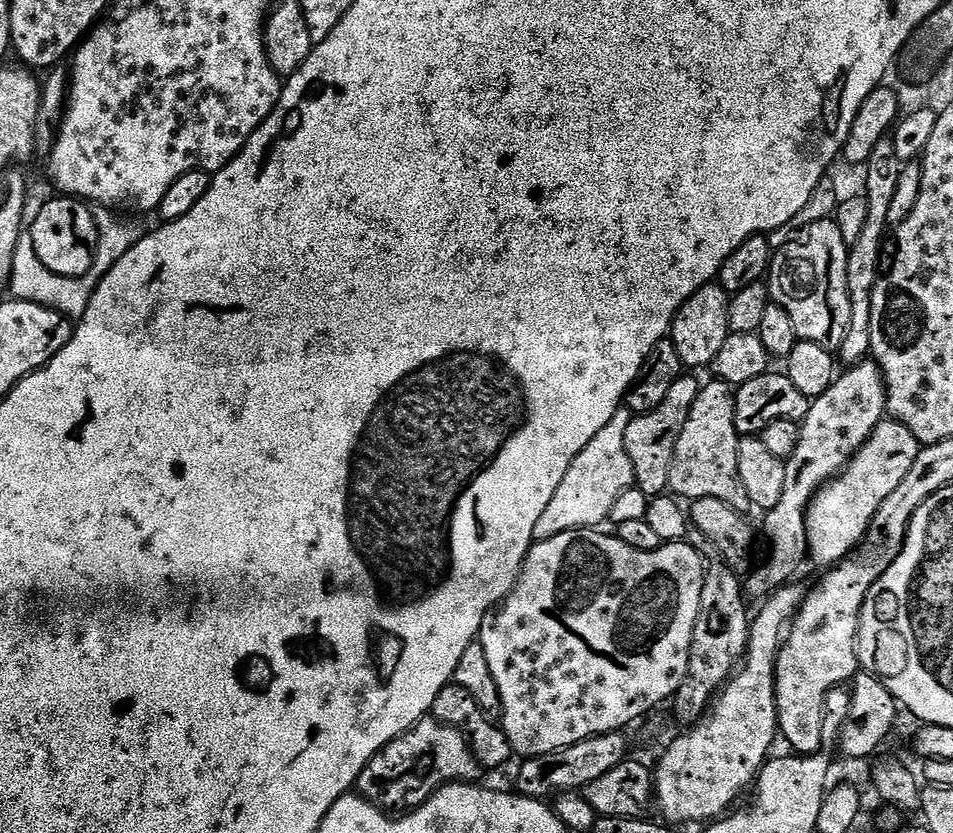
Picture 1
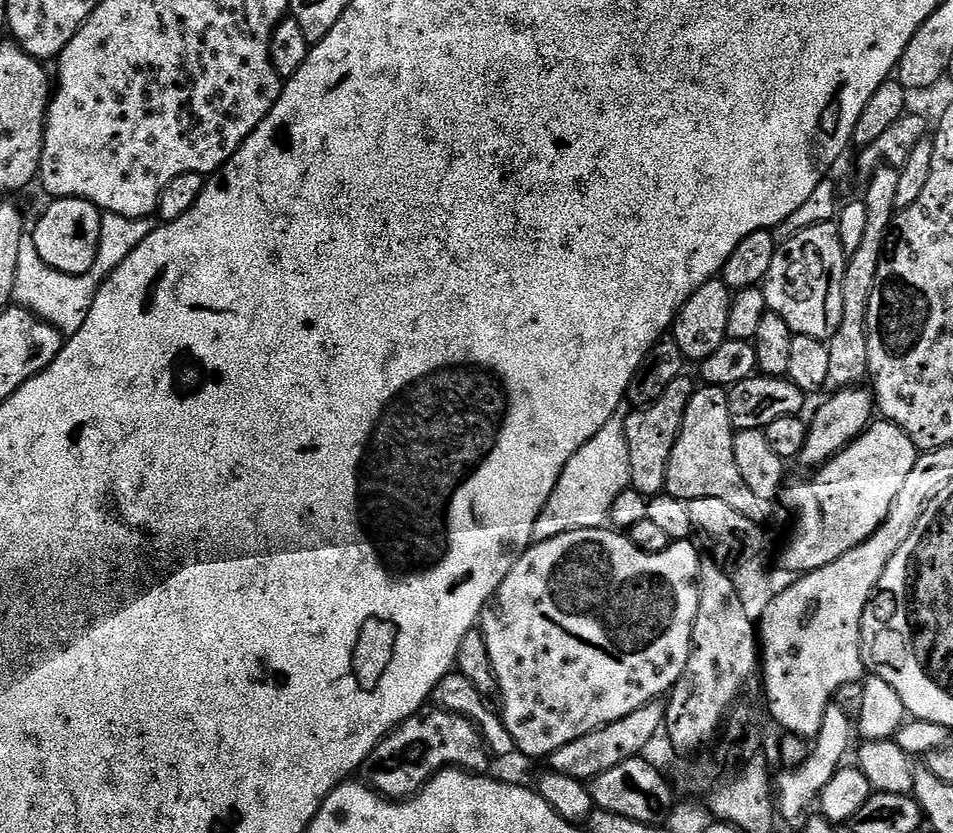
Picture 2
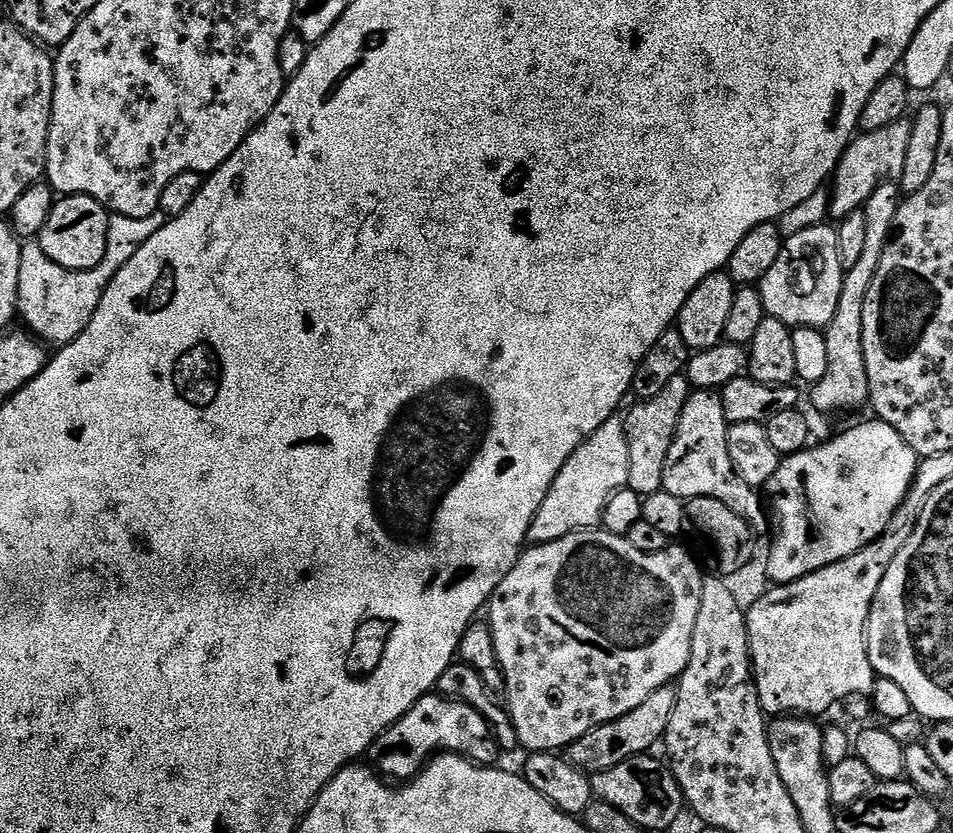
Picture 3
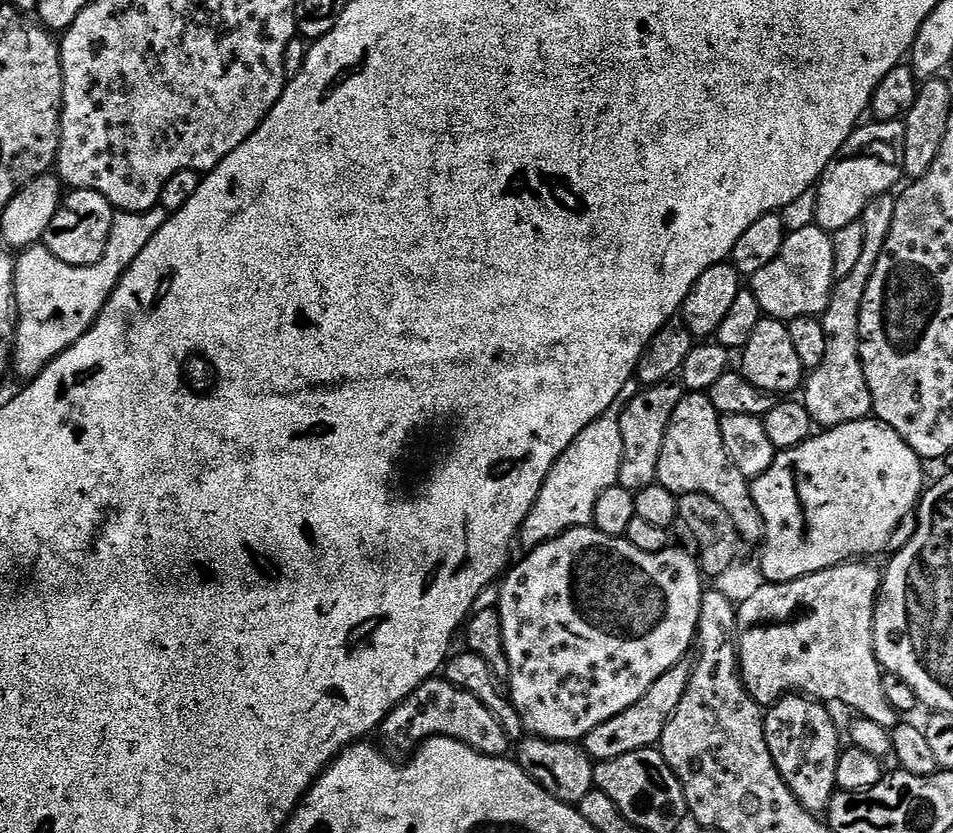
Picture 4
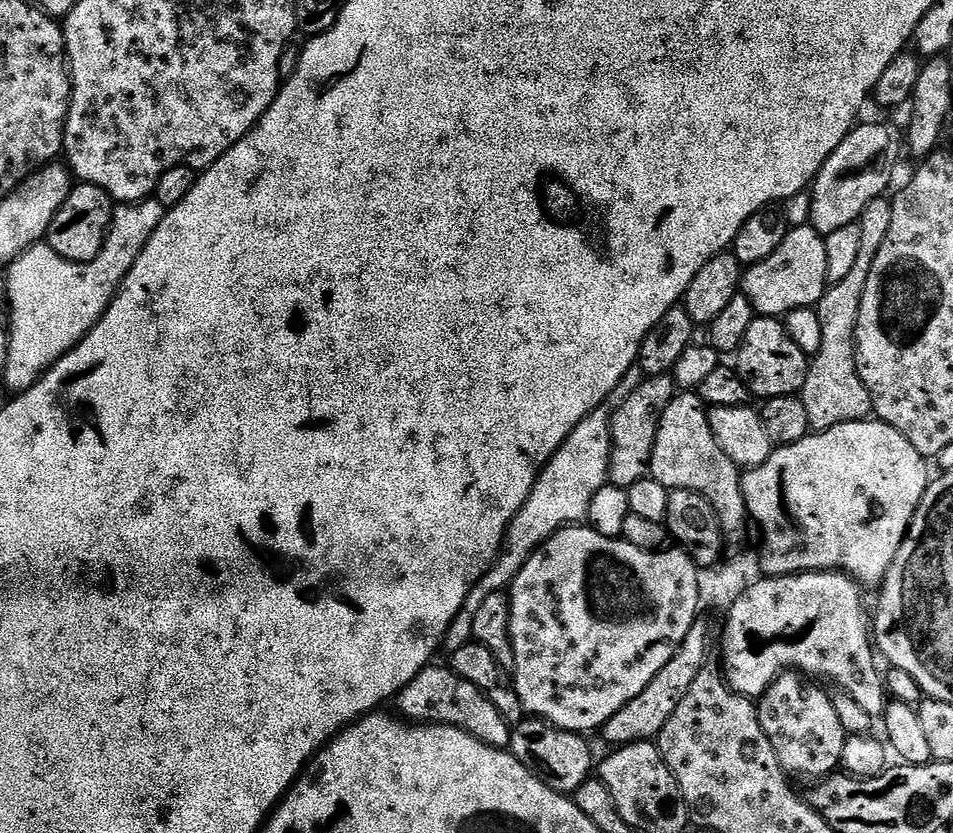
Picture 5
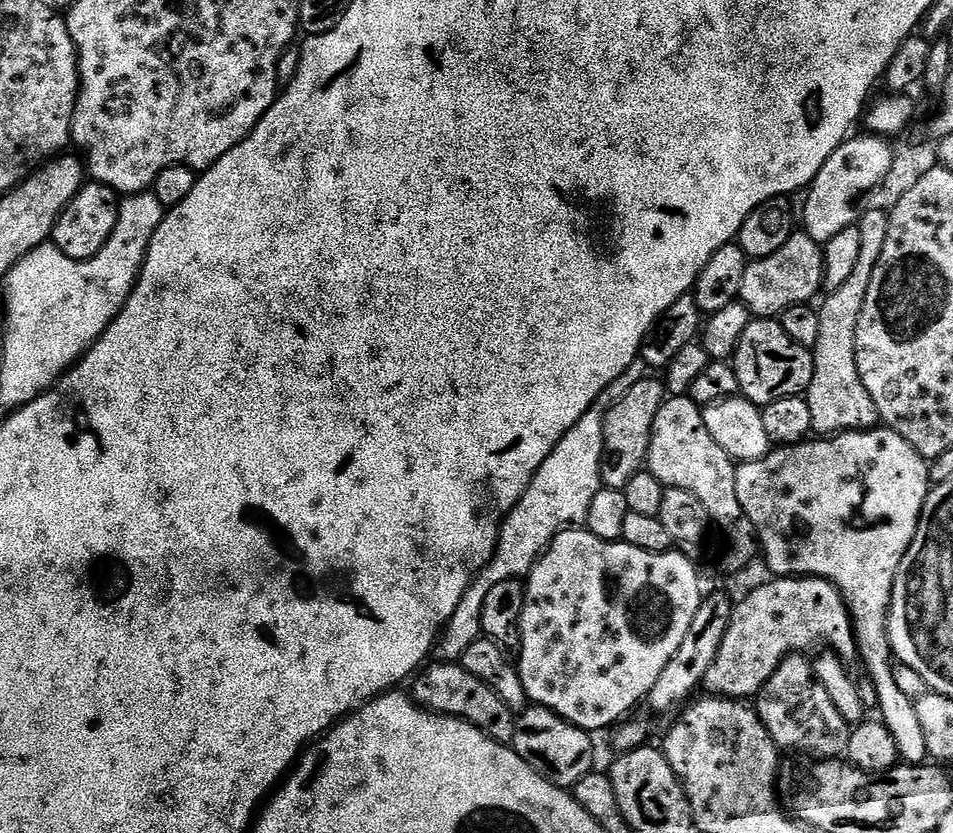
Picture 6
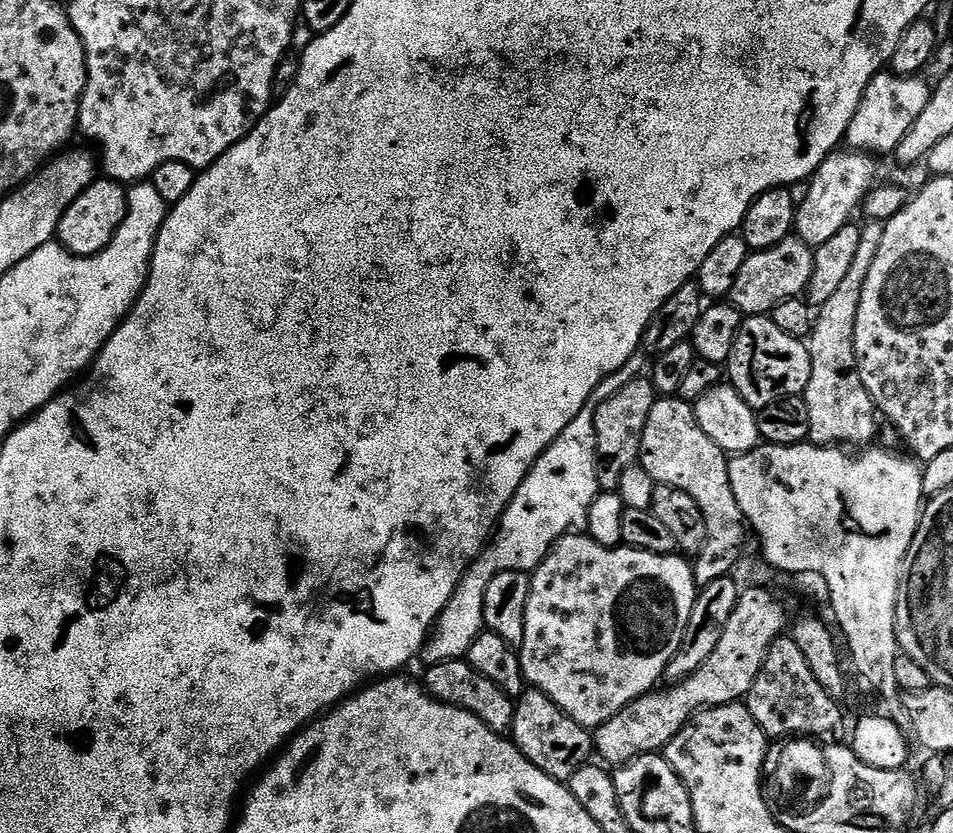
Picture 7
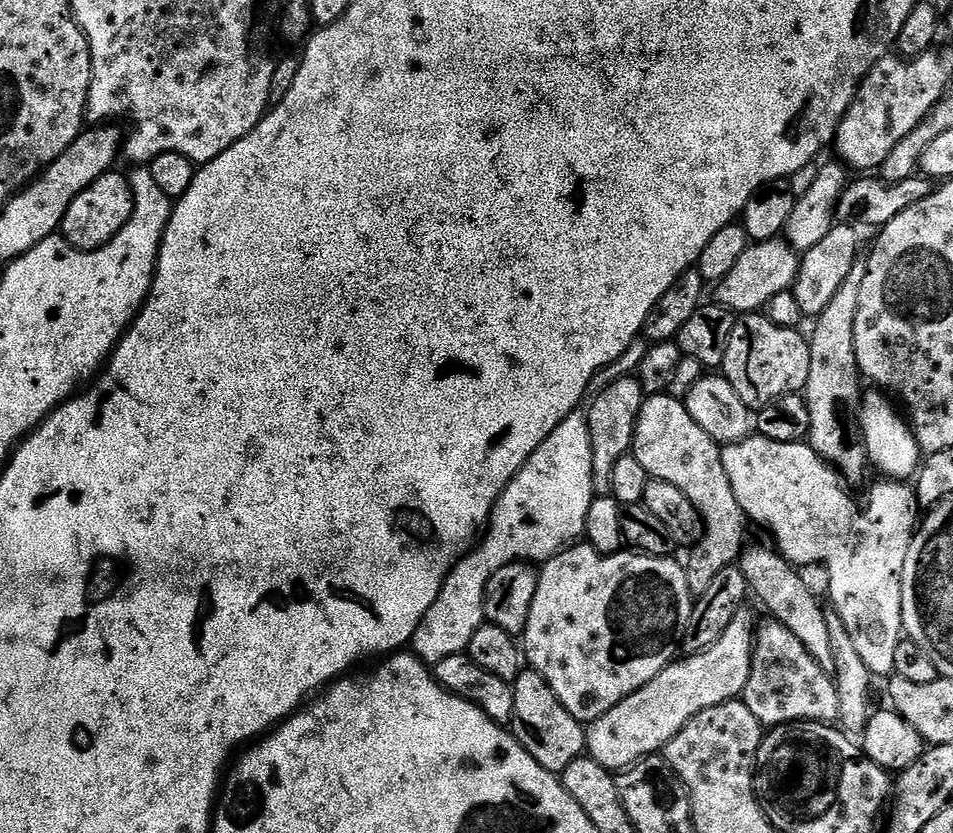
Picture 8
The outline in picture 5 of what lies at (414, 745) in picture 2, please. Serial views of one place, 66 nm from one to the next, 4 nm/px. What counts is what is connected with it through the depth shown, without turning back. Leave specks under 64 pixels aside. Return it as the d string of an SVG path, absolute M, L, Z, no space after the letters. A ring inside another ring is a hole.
M433 662L423 668L412 681L395 697L394 704L400 707L399 715L408 722L427 722L430 724L449 724L466 730L474 738L486 742L486 746L501 750L511 749L513 725L502 718L502 710L486 698L486 694L474 682L462 678L451 667L444 668Z

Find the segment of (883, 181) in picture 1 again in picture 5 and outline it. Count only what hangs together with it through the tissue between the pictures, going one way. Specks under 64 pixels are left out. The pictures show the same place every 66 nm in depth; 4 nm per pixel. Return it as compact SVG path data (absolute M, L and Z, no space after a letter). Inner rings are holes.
M881 198L866 206L858 221L862 230L858 262L854 262L850 274L846 274L842 282L825 288L824 297L820 299L818 311L822 318L822 346L811 361L802 393L809 429L817 433L846 422L867 420L873 415L872 399L856 369L856 327L862 294L866 294L866 282L870 278L874 258L878 258L878 250L882 250L882 242L886 242L891 217L891 199Z

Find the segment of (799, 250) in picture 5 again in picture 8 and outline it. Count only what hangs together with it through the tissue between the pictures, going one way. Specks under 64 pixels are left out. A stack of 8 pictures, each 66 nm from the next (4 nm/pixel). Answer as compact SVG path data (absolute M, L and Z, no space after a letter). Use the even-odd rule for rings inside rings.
M784 238L749 243L746 254L738 258L734 270L715 285L715 303L721 308L729 308L733 314L756 314L767 309L774 294L787 292L795 285L801 259L801 253Z

